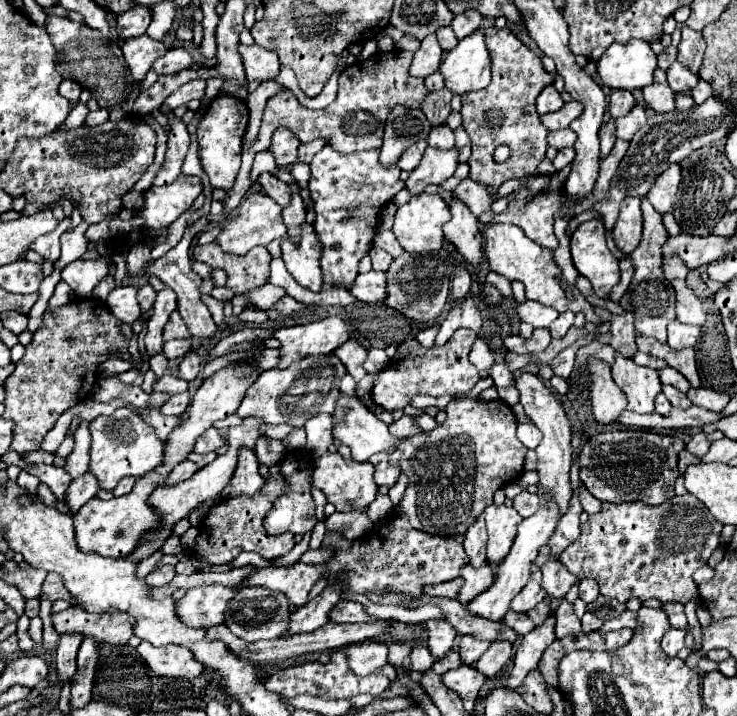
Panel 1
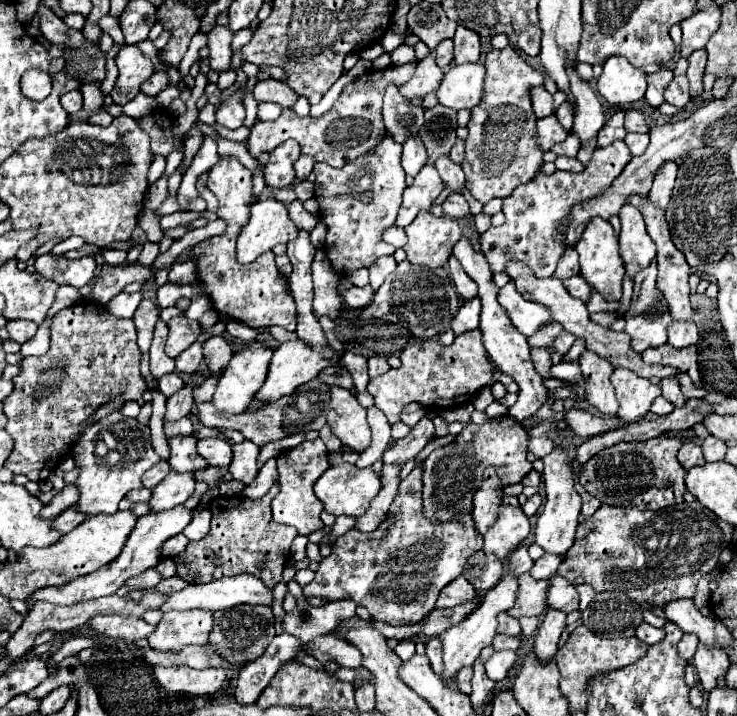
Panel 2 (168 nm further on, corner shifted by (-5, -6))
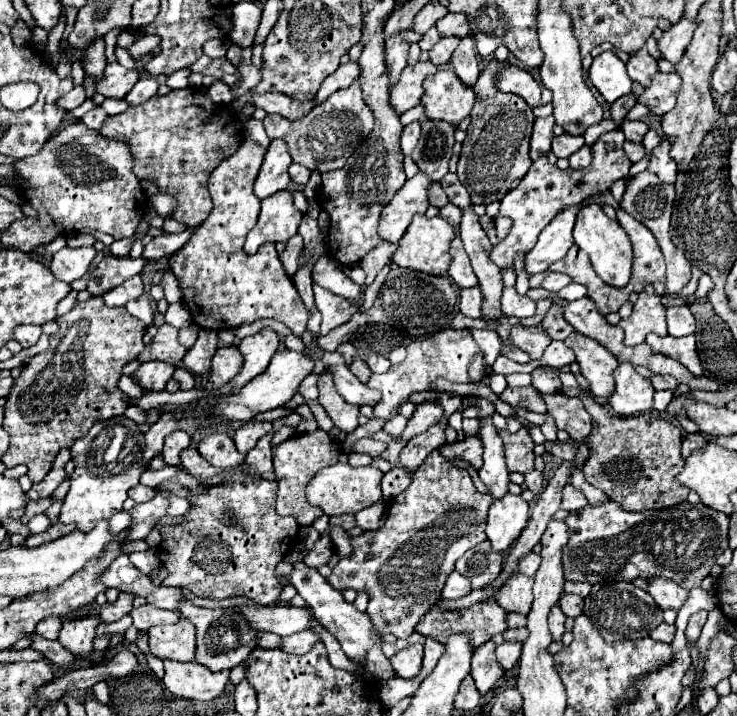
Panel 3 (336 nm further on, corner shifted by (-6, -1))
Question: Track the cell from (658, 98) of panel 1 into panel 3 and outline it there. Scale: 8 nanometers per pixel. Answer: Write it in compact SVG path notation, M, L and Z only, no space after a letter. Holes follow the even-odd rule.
M646 49L632 55L630 61L626 63L626 67L628 67L628 75L632 79L636 79L642 87L648 87L648 83L652 83L652 75L658 73L658 61L654 57L650 57Z

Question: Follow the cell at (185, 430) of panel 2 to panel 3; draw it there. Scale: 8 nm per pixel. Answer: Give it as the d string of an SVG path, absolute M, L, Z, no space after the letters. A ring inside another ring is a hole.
M176 429L172 431L166 441L164 441L164 449L162 449L162 455L164 455L164 461L166 465L178 465L180 463L180 457L178 453L190 445L190 435L182 429Z

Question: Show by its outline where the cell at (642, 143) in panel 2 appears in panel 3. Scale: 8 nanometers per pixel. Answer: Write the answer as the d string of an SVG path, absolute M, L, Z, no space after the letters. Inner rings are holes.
M626 141L626 143L624 143L624 151L626 151L626 155L628 155L628 159L630 159L632 163L636 163L636 161L640 161L640 159L644 157L644 145L642 145L642 143Z

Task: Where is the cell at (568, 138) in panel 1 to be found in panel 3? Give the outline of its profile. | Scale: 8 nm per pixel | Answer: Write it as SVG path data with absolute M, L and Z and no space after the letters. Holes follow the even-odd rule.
M562 133L562 135L554 137L552 151L554 151L556 157L570 157L582 145L584 145L584 135L568 135L568 133Z

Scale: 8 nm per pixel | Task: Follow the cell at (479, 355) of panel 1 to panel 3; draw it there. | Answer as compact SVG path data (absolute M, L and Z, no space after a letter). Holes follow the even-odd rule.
M480 287L460 291L460 313L472 319L482 317L482 297L466 297L466 295L482 295Z

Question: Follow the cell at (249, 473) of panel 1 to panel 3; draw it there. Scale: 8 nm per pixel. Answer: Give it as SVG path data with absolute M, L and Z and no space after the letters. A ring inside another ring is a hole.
M266 421L266 423L248 423L248 425L240 427L240 429L236 431L236 435L234 435L234 443L236 443L238 451L246 455L246 453L256 445L256 441L258 441L262 435L266 435L270 429L272 429L272 425L270 425L268 421Z

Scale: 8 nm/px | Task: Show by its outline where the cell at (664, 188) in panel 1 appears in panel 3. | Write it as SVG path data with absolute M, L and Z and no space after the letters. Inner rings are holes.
M662 141L654 151L652 151L652 159L648 163L648 171L656 173L660 181L664 183L674 183L676 181L676 161L670 157L670 143Z

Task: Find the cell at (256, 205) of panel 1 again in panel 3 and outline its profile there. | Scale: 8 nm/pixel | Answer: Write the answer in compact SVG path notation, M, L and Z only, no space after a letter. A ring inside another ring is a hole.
M278 191L262 201L260 217L254 229L248 233L244 251L254 255L262 243L278 243L288 241L292 235L298 233L302 213L294 207L290 191Z

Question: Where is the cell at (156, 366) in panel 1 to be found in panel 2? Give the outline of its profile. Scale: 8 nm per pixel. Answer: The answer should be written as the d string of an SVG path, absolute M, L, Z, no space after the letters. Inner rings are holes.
M167 374L167 376L163 376L161 380L159 380L159 390L165 394L165 396L173 396L175 392L179 392L181 388L185 386L185 382L181 380L181 376L179 374Z

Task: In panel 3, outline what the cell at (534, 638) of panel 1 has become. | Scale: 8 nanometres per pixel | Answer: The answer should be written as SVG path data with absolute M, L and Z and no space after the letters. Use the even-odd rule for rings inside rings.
M554 605L550 611L550 617L548 617L548 629L550 629L550 635L554 641L562 641L564 621L566 621L566 615L562 613L562 609L558 605Z

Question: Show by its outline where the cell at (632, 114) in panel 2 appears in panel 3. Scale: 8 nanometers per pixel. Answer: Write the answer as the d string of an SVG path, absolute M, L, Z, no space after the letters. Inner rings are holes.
M624 121L622 125L620 125L620 129L622 129L622 133L626 135L626 139L632 139L632 141L642 141L642 137L648 133L648 125L644 123L644 121Z

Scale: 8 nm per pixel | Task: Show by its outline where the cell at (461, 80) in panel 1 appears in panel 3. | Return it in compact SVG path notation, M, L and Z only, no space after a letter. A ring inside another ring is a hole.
M442 69L436 75L426 77L424 89L422 103L428 119L444 119L458 125L474 107L476 97L472 87L464 87L454 71Z

